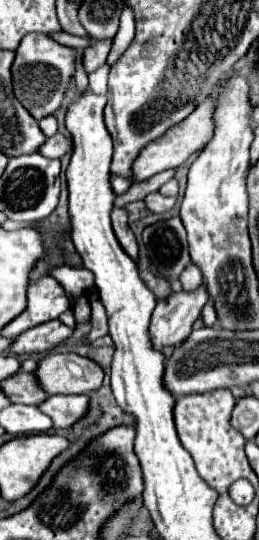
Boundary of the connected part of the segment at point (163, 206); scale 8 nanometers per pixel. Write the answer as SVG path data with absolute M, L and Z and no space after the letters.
M152 192L152 194L148 194L148 196L144 198L146 208L148 208L150 212L154 212L154 214L168 212L168 210L174 206L174 202L176 202L176 198L166 198L166 196L158 194L158 192Z

